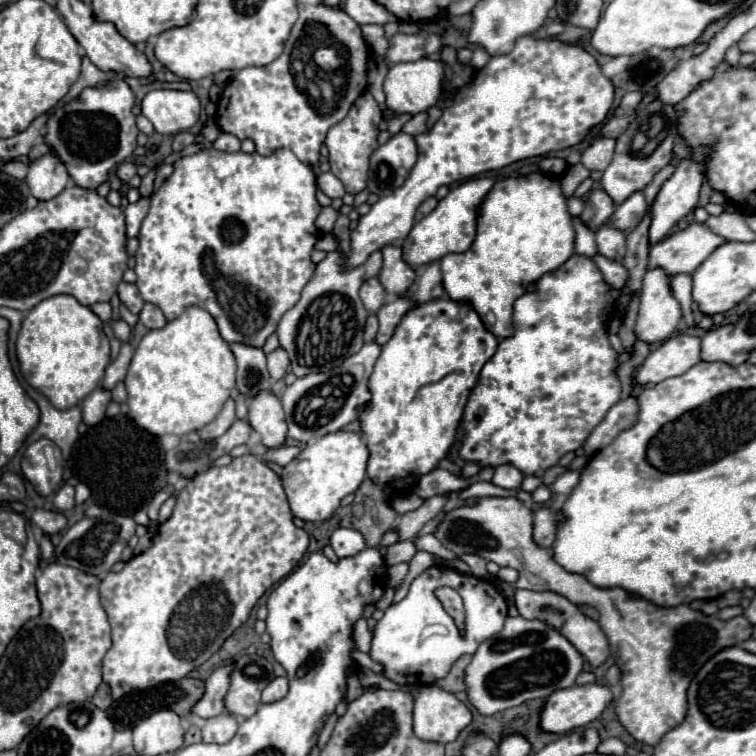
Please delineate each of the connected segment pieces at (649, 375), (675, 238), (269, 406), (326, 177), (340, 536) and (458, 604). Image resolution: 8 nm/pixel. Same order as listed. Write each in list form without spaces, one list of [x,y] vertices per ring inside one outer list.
[[[678,334],[668,338],[644,360],[636,374],[640,386],[658,384],[666,378],[680,376],[700,362],[700,340],[696,336]]]
[[[692,222],[686,230],[680,230],[672,236],[666,236],[662,242],[654,244],[650,248],[650,256],[648,256],[648,268],[662,268],[668,276],[674,276],[674,274],[680,274],[680,272],[686,272],[686,274],[692,274],[710,254],[712,250],[716,250],[720,244],[724,244],[726,240],[718,234],[714,234],[712,230],[706,228],[706,224],[698,224],[698,222]]]
[[[262,392],[248,404],[248,424],[260,434],[266,448],[280,448],[286,444],[288,428],[282,416],[282,404],[272,392]]]
[[[332,172],[320,174],[320,178],[318,178],[318,188],[320,188],[326,196],[330,196],[330,198],[342,198],[342,196],[346,194],[342,182],[340,182]]]
[[[352,528],[334,530],[332,536],[330,536],[330,544],[332,544],[332,548],[334,548],[338,558],[356,556],[366,548],[364,536],[358,530],[352,530]]]
[[[442,586],[442,588],[436,590],[436,598],[442,602],[444,610],[456,620],[458,628],[462,628],[462,622],[464,622],[464,604],[462,604],[462,598],[458,596],[458,592],[448,588],[448,586]]]

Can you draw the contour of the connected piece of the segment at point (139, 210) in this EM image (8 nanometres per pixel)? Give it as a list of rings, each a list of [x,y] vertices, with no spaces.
[[[140,198],[136,204],[128,204],[128,208],[124,210],[126,214],[126,238],[136,238],[138,236],[138,230],[140,230],[140,224],[148,212],[148,206],[150,206],[150,198]]]

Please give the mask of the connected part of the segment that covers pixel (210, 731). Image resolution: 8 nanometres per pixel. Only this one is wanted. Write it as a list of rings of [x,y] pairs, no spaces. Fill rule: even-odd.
[[[214,716],[204,722],[202,728],[202,742],[212,742],[212,744],[226,744],[238,730],[238,724],[234,716]]]

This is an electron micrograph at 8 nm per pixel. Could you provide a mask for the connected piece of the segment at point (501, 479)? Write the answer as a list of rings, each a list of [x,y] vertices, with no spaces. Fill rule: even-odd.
[[[502,464],[496,468],[492,484],[502,488],[520,488],[522,480],[524,480],[524,474],[518,468],[514,468],[512,464]]]

